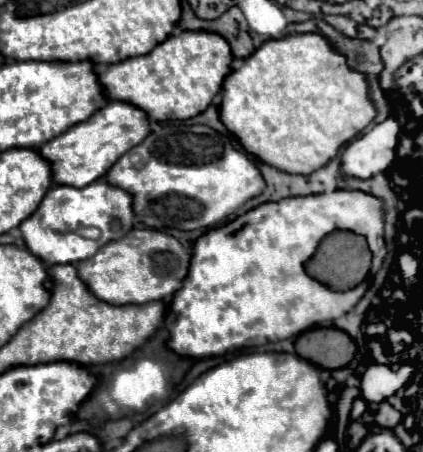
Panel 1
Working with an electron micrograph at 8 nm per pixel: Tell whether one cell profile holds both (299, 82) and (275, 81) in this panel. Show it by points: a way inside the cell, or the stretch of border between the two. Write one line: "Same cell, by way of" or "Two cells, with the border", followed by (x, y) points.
Same cell, by way of (287, 77)

